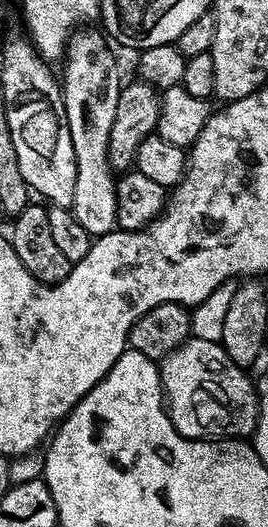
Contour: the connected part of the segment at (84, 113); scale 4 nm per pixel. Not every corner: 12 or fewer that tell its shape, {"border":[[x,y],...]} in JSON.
{"border":[[78,29],[60,82],[72,210],[91,237],[115,230],[112,121],[124,78],[101,30]]}

